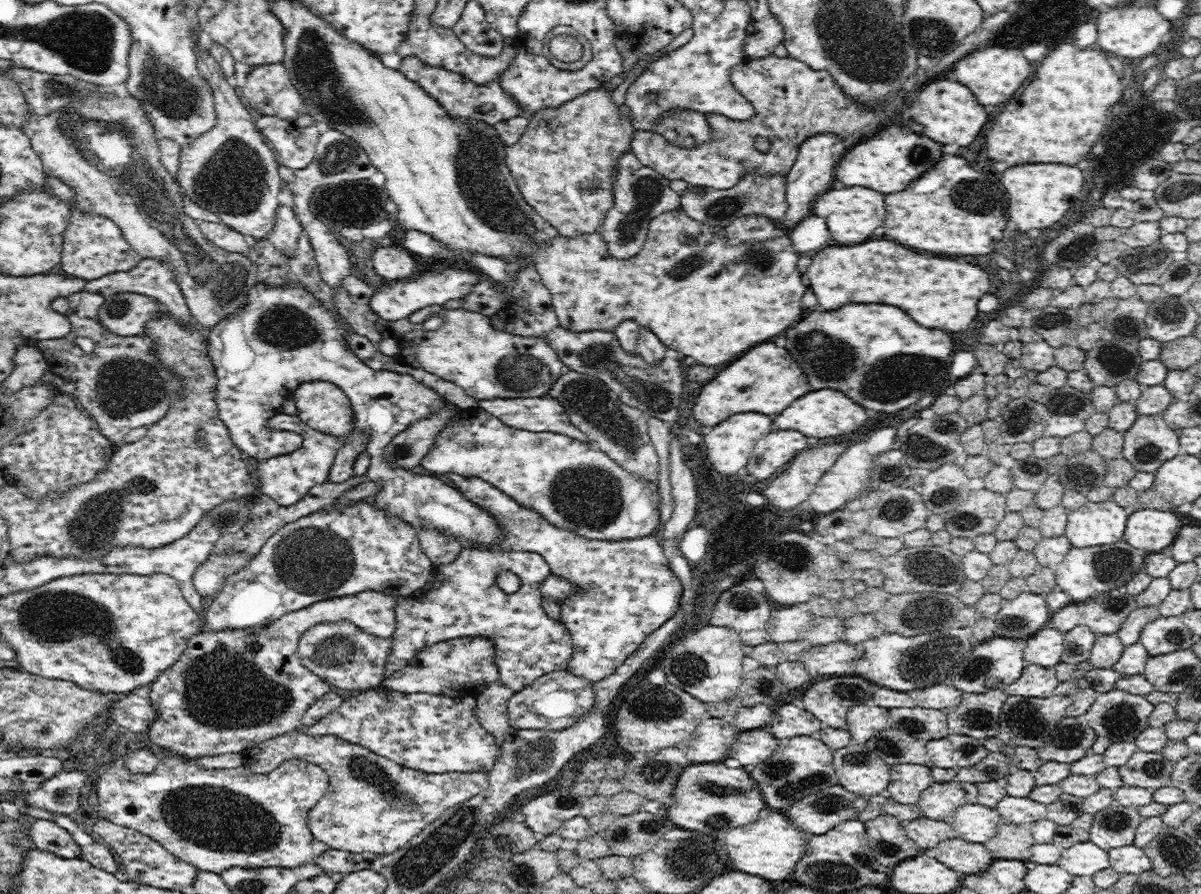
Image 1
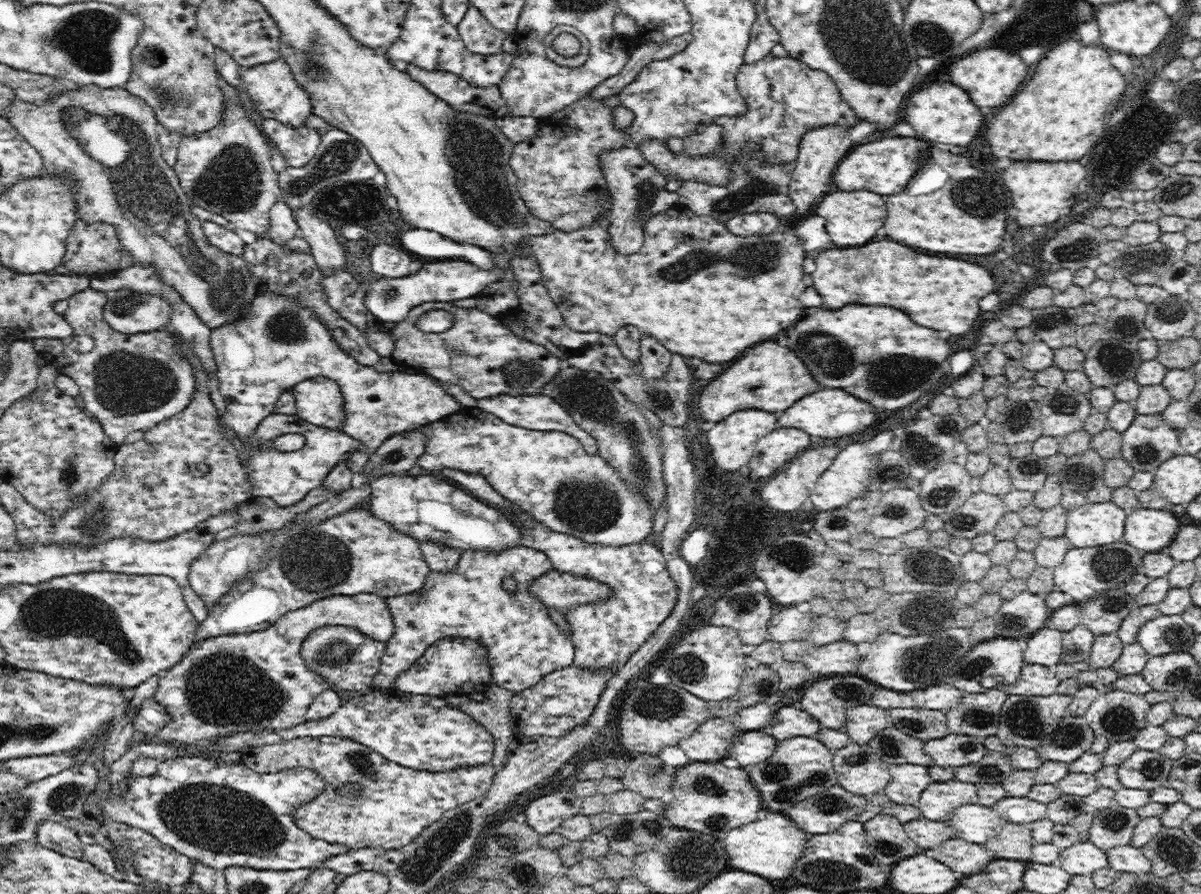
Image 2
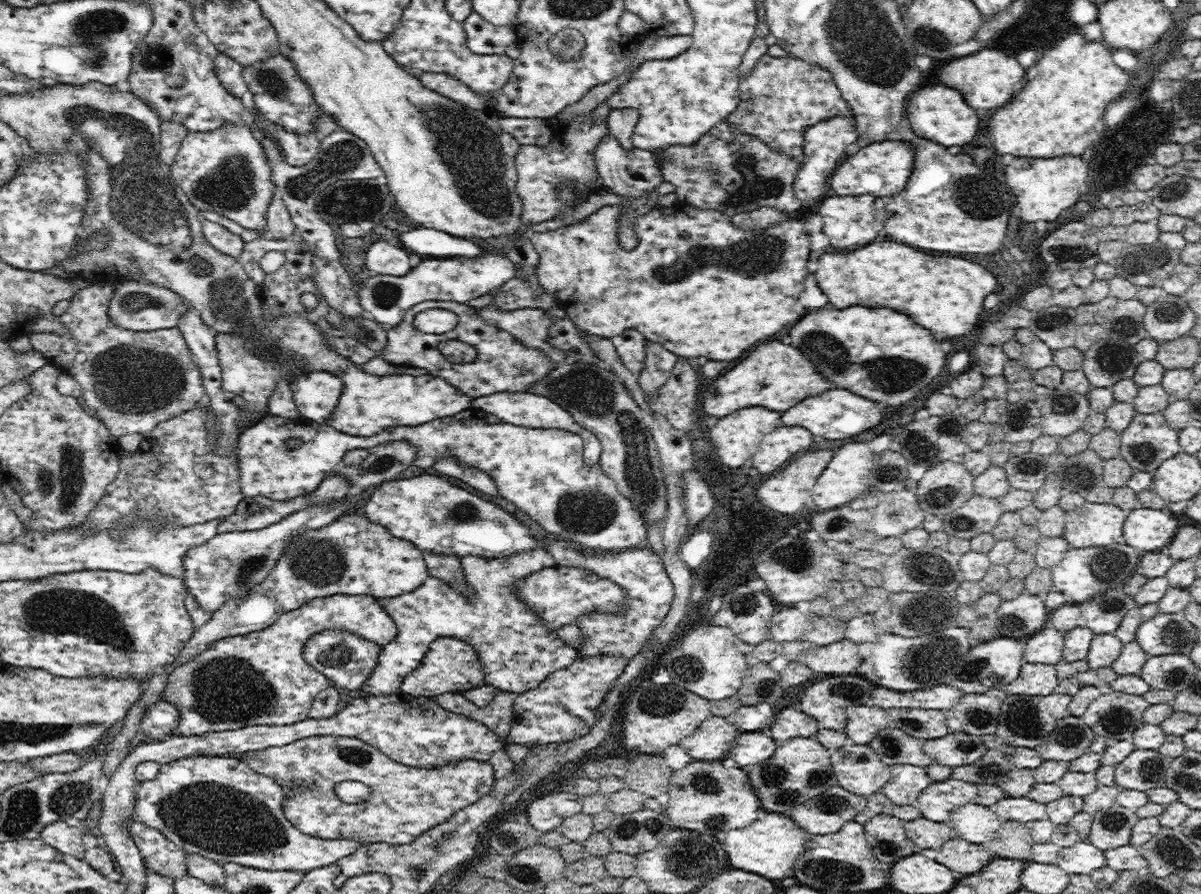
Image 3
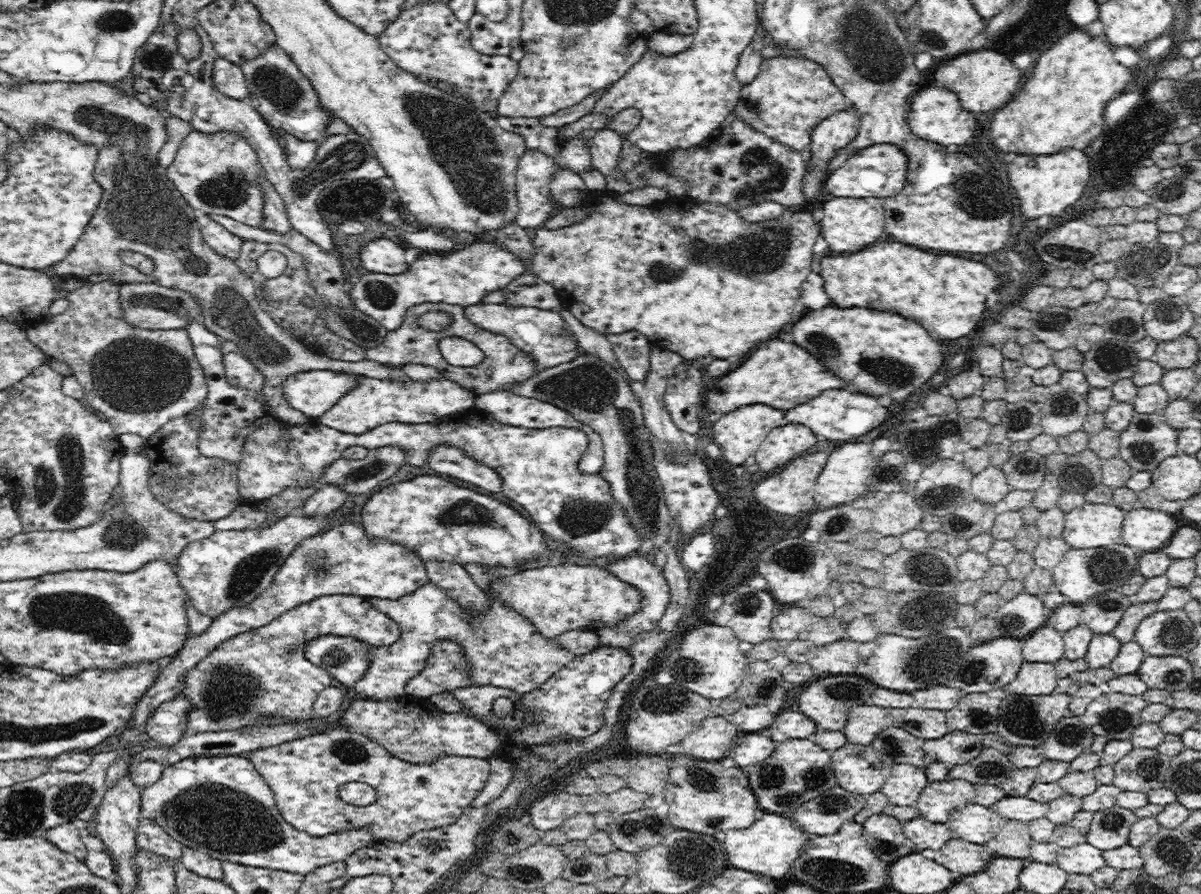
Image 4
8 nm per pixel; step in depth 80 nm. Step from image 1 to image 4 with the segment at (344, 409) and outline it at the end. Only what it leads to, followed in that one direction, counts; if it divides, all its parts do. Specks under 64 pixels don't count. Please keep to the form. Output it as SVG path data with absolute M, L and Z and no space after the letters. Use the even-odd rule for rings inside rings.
M331 370L299 372L283 382L286 402L310 419L320 418L354 386L356 375Z

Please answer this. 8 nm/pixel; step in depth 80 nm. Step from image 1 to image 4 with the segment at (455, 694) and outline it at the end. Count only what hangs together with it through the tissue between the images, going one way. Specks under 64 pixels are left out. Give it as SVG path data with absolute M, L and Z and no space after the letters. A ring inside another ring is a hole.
M436 640L424 668L408 680L405 692L422 698L452 692L472 685L470 675L460 644L453 640Z

